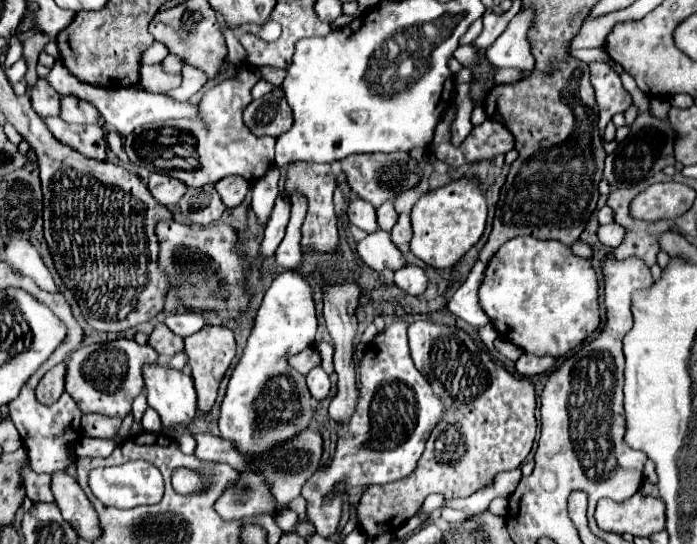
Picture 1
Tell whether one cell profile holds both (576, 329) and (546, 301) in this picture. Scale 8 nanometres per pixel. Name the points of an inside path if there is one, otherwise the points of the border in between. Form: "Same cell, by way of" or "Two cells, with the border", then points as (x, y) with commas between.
Same cell, by way of (563, 314)

